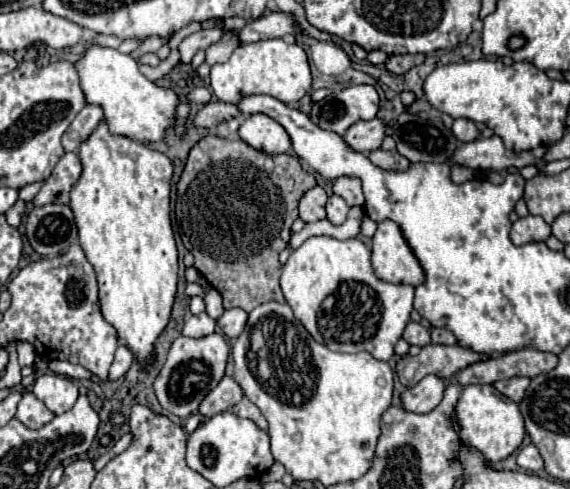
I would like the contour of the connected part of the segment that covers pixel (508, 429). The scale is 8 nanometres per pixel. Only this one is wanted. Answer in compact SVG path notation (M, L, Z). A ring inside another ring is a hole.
M482 384L466 386L456 404L456 416L460 422L462 442L480 450L490 464L500 462L500 460L508 458L512 452L516 452L526 434L518 404L510 402L506 396L498 394L494 390L494 386L482 386Z

